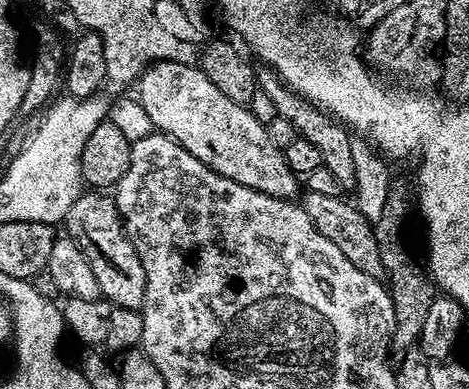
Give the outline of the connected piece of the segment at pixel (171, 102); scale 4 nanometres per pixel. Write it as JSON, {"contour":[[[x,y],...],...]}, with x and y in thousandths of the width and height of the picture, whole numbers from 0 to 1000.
{"contour":[[[401,159],[313,167],[290,211],[292,226],[290,254],[322,301],[326,332],[373,355],[418,411],[469,452],[582,509],[618,514],[638,496],[638,450],[614,432],[608,393],[571,360],[565,321],[537,298],[531,278],[486,257],[420,167]]]}

